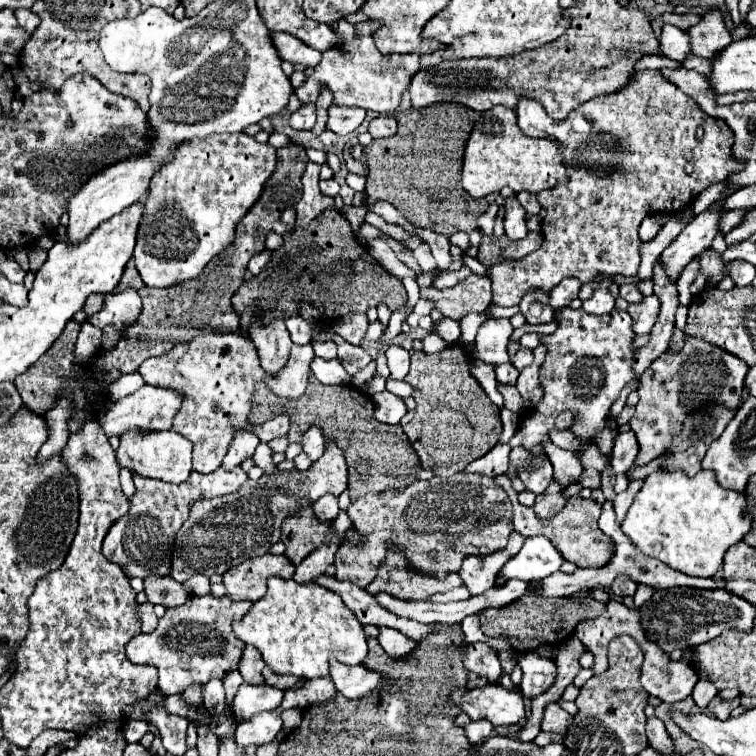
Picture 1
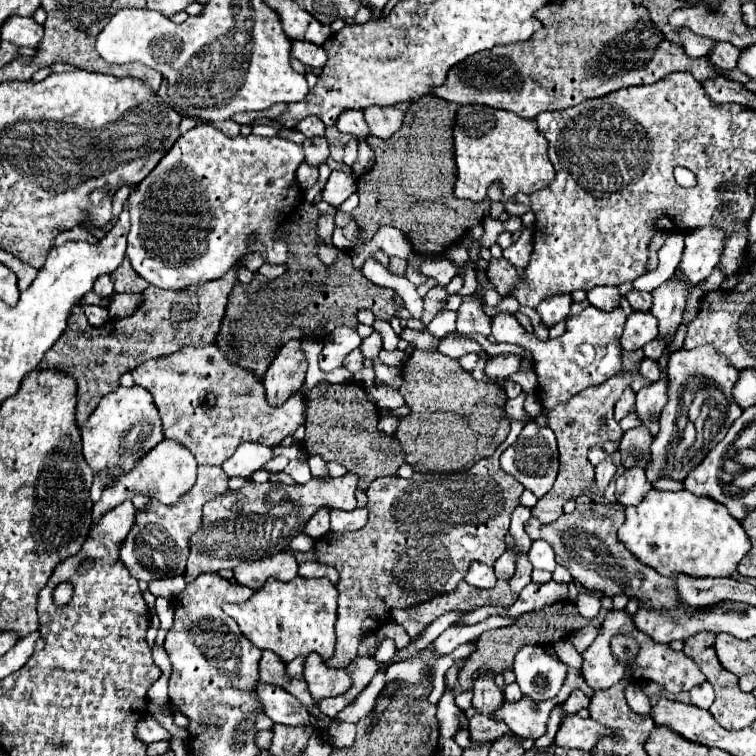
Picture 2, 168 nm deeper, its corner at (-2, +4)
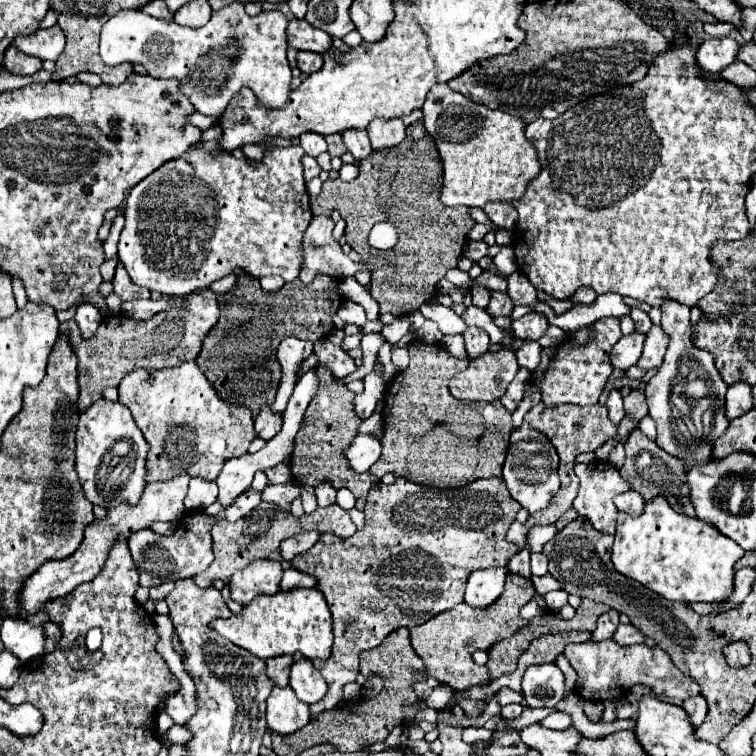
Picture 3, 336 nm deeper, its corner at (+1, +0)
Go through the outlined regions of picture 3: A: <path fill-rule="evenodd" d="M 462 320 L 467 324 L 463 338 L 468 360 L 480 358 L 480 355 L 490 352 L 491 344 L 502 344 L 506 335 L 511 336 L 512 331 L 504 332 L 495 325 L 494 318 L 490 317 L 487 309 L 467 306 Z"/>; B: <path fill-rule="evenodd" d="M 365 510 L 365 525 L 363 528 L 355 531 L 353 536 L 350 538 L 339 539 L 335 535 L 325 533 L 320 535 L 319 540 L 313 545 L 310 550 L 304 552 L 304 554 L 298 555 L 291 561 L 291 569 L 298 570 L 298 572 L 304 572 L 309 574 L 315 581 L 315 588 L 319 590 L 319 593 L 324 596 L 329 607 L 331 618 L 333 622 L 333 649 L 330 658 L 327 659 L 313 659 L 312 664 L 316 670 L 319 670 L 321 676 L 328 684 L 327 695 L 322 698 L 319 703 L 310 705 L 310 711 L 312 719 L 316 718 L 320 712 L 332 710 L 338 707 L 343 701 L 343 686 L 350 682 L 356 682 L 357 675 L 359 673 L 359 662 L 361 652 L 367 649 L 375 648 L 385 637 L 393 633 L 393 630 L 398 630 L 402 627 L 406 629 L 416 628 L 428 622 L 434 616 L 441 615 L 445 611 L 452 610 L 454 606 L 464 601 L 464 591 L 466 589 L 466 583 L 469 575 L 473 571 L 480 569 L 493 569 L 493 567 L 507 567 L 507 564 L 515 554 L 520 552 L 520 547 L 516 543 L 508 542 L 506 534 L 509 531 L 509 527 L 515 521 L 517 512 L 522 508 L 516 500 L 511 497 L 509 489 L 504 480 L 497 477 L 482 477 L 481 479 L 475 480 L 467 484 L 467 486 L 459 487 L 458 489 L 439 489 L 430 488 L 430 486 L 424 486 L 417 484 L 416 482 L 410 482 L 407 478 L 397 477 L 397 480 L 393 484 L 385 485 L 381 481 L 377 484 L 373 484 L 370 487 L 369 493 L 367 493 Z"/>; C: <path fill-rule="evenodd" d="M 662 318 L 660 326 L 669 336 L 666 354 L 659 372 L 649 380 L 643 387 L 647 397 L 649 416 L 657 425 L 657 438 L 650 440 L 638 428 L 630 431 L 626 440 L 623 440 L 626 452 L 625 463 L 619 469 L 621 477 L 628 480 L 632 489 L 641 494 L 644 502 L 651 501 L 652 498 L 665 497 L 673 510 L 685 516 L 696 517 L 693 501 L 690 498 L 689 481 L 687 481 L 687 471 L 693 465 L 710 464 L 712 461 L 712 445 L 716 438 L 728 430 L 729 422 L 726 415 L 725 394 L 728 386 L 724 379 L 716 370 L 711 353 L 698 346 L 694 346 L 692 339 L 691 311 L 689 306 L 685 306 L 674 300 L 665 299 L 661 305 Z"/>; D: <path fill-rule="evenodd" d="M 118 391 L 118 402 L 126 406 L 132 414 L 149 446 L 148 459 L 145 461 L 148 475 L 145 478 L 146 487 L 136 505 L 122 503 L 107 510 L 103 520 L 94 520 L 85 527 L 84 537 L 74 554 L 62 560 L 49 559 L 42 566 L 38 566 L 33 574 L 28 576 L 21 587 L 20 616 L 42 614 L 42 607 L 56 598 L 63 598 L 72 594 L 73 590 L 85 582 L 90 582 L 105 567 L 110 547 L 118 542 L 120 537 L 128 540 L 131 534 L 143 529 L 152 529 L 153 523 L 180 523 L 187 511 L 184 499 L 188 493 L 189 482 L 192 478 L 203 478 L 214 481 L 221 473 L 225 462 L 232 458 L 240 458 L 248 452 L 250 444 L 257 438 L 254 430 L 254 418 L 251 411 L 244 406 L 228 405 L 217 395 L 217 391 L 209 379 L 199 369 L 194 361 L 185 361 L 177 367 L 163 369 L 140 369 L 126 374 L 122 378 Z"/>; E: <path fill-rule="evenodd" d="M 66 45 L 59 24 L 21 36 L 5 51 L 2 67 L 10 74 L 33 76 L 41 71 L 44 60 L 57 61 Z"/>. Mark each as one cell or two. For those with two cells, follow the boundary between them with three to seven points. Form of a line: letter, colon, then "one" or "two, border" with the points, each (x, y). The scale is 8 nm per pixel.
A: two, border (467, 327), (472, 325), (482, 329), (492, 343)
B: one
C: two, border (653, 441), (667, 453), (679, 457), (684, 462), (686, 471)
D: two, border (191, 478), (187, 474), (178, 474), (174, 478), (164, 481), (152, 481), (146, 484)
E: two, border (12, 46), (14, 45), (24, 53), (36, 56), (42, 61)

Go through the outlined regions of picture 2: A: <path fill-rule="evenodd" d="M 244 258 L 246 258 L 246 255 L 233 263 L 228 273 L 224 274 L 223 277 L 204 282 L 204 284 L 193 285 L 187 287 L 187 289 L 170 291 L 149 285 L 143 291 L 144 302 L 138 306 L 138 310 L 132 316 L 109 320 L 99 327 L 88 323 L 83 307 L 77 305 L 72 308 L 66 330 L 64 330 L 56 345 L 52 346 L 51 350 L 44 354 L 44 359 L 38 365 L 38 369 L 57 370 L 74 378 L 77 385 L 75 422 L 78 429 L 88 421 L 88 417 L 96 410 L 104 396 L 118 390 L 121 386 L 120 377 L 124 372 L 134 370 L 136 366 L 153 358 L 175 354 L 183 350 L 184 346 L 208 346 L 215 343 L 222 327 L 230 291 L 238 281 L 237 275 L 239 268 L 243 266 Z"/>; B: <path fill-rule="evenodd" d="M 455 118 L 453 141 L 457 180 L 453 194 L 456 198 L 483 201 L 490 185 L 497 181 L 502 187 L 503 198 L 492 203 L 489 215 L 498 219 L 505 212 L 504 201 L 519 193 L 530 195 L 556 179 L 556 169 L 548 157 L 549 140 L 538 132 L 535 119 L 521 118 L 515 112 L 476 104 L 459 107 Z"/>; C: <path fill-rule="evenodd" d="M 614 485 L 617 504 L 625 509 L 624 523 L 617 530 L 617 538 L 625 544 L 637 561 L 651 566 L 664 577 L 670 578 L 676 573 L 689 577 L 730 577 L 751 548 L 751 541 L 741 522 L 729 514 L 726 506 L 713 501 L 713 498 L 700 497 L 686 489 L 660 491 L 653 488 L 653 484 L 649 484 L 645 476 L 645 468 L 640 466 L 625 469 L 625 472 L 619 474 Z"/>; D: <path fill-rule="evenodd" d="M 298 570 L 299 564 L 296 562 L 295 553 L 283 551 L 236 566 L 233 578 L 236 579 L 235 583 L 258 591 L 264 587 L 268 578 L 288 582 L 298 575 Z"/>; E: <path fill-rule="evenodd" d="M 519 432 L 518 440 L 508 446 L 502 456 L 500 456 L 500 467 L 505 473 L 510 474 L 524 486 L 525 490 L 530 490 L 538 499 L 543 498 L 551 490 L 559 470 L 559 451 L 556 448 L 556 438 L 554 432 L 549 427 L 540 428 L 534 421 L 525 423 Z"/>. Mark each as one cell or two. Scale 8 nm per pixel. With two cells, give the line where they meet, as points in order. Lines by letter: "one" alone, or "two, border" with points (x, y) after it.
A: one
B: one
C: two, border (652, 486), (639, 502), (624, 508)
D: one
E: one

